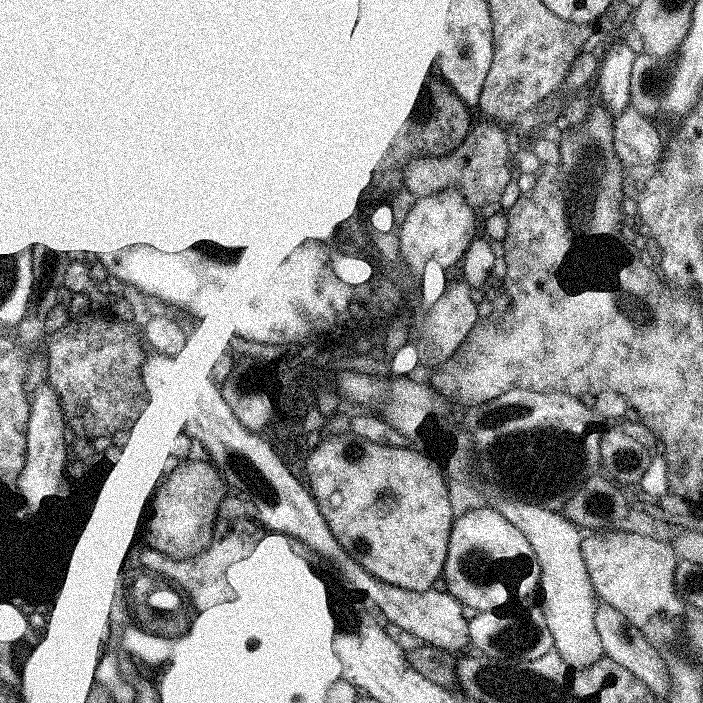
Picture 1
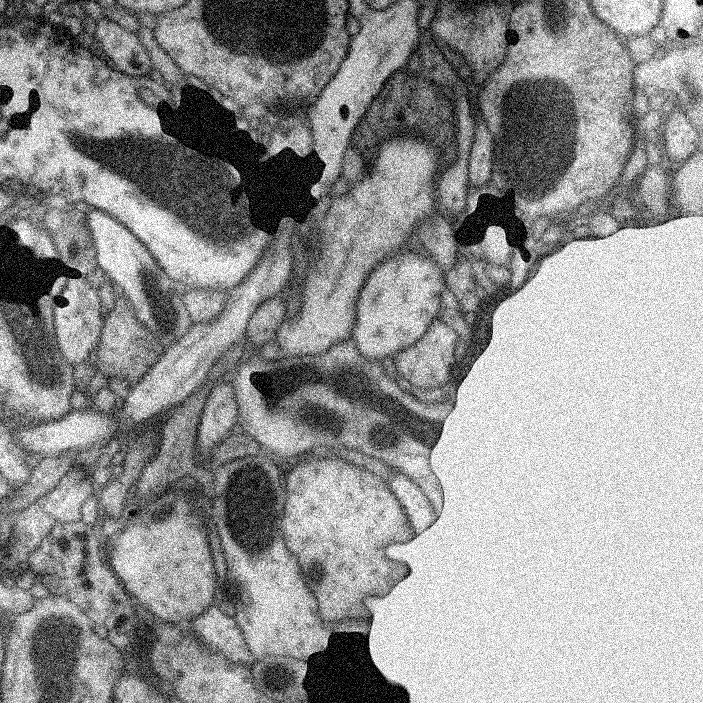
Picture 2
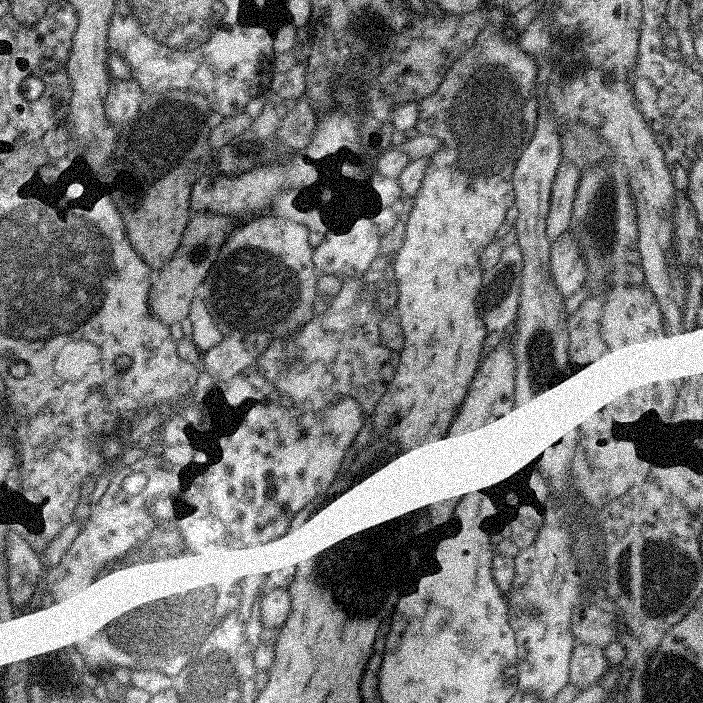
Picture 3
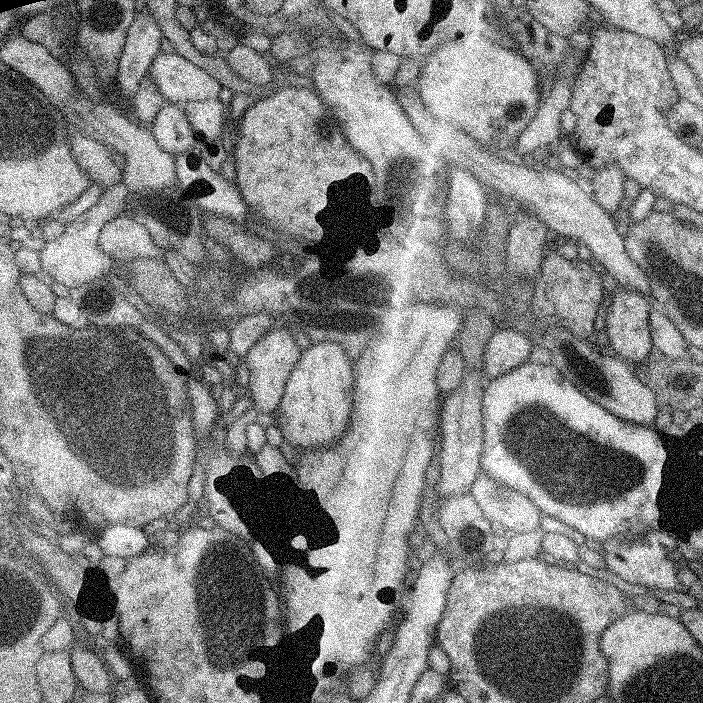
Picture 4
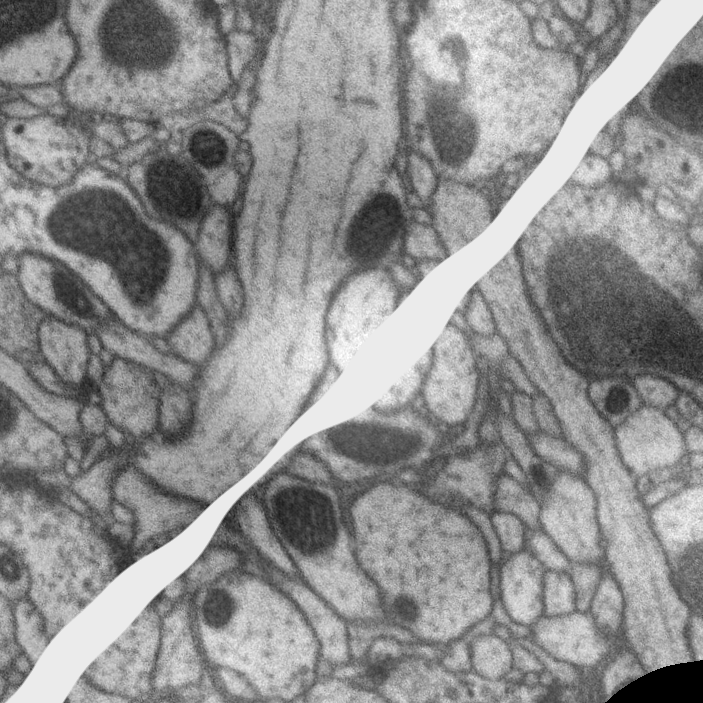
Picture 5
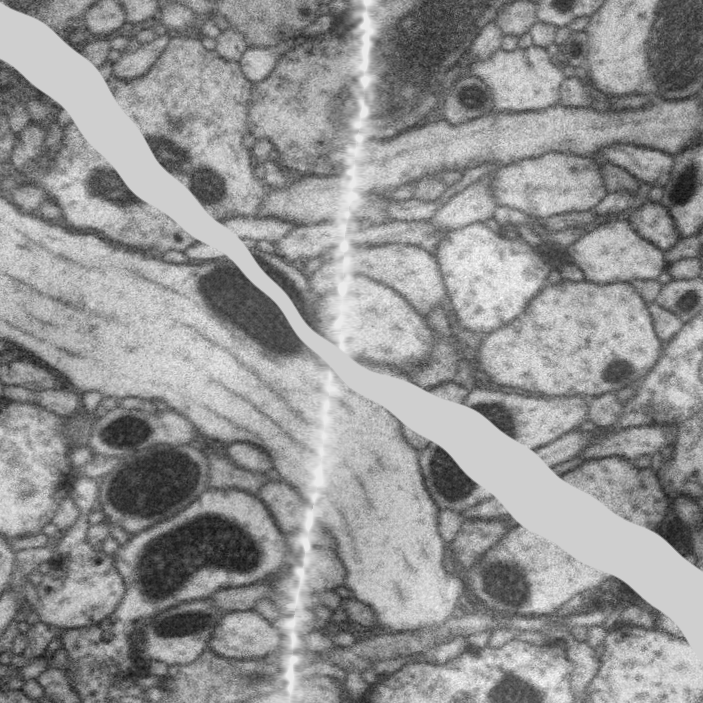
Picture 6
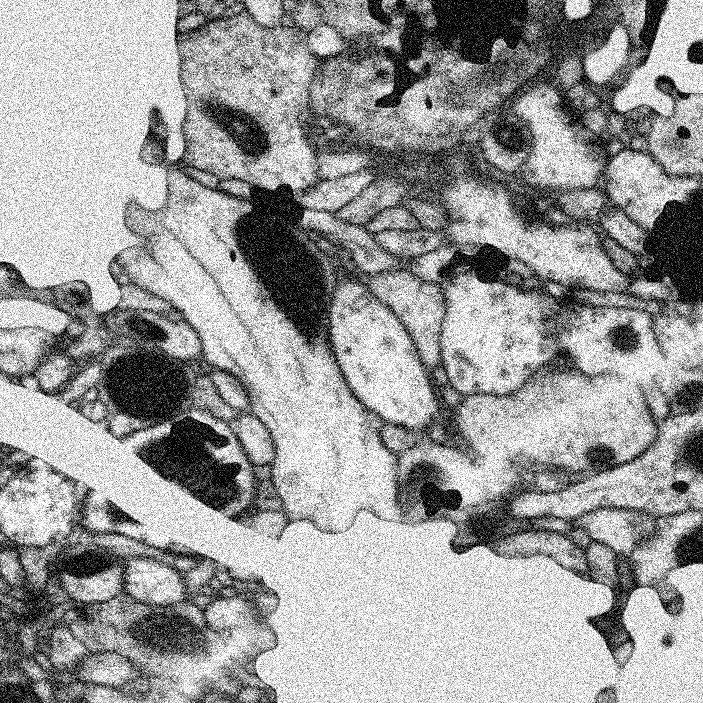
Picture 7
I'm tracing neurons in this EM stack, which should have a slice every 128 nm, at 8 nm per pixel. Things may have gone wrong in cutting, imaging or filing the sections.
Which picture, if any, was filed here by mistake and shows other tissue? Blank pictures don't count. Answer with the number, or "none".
3

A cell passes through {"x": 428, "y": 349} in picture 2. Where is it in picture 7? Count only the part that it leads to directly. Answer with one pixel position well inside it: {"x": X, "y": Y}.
{"x": 422, "y": 307}

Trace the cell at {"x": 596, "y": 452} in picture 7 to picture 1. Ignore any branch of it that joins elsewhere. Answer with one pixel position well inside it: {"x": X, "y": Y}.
{"x": 387, "y": 508}

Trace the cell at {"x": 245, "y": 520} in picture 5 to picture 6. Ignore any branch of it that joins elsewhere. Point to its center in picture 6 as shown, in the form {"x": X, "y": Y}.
{"x": 674, "y": 392}

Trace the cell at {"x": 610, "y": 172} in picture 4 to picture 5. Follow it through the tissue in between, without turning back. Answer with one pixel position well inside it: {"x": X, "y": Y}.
{"x": 92, "y": 487}

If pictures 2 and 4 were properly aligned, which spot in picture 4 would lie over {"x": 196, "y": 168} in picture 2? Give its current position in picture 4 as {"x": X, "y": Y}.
{"x": 553, "y": 478}

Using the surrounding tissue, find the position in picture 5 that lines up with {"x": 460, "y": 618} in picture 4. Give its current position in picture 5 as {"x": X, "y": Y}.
{"x": 211, "y": 69}

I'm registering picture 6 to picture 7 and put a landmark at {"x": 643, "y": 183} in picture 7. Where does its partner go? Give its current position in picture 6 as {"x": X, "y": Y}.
{"x": 597, "y": 92}

